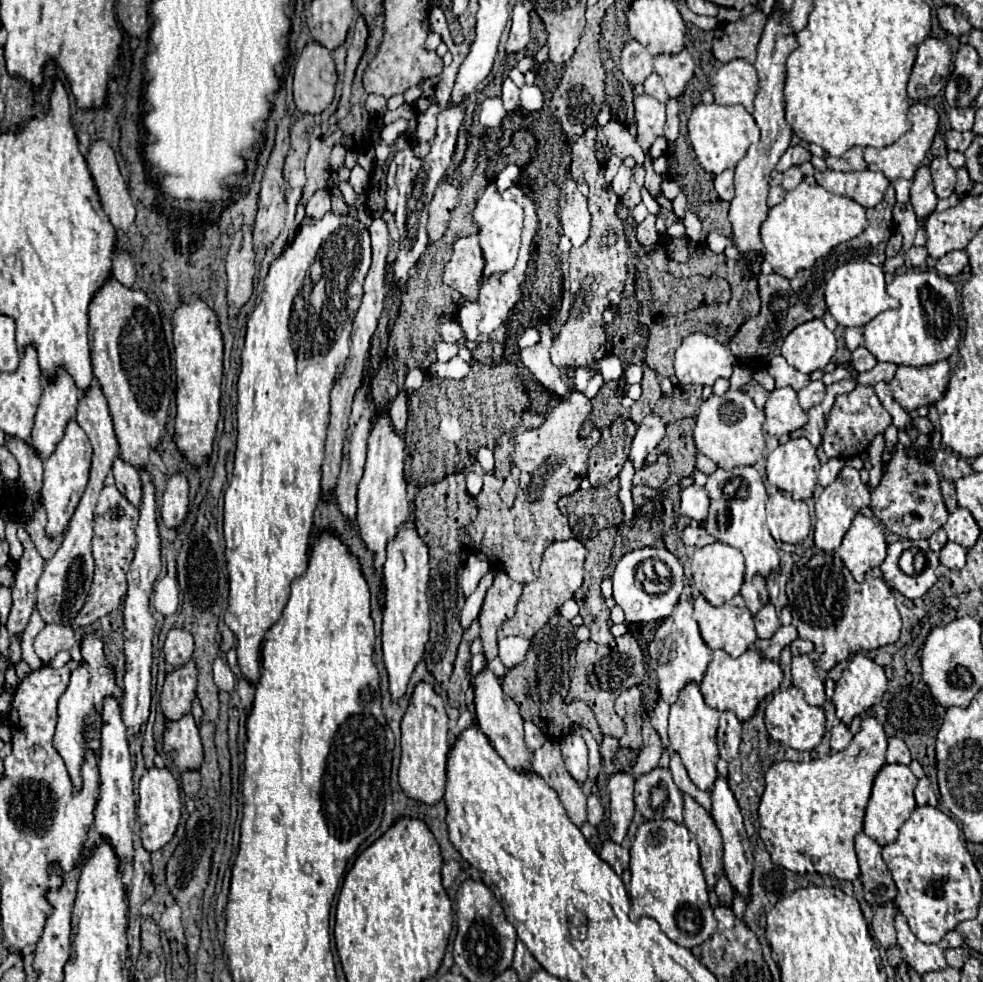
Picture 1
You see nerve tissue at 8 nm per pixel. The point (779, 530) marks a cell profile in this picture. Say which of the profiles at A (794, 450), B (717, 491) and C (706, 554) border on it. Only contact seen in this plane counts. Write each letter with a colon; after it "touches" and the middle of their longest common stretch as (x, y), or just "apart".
A: touches (791, 495)
B: touches (767, 524)
C: apart

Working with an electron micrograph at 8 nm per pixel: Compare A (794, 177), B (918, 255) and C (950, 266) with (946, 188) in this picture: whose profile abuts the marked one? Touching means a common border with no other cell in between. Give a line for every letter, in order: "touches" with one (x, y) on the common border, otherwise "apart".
A: apart
B: apart
C: apart

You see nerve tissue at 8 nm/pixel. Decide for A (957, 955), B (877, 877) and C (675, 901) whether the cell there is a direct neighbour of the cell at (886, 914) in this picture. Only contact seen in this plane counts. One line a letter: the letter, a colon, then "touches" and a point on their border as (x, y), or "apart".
A: apart
B: touches (883, 903)
C: apart

